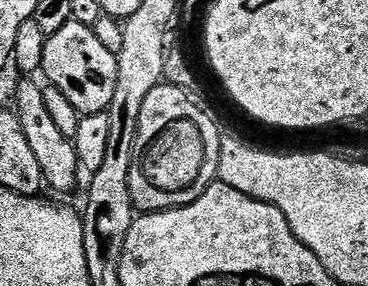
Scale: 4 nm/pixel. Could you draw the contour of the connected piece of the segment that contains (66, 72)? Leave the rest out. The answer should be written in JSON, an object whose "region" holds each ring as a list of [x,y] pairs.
{"region":[[[70,20],[64,30],[56,30],[56,34],[46,37],[41,71],[46,72],[50,79],[47,81],[60,90],[82,116],[105,112],[112,102],[112,94],[116,94],[118,57],[99,41],[94,29],[80,26],[75,20]]]}

